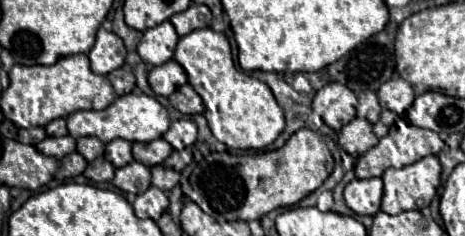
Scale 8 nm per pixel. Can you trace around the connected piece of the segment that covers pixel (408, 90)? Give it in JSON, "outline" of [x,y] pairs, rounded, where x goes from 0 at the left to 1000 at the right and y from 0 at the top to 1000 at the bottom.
{"outline":[[[845,326],[819,360],[819,377],[811,386],[811,411],[815,411],[815,436],[824,462],[867,487],[884,453],[892,394],[888,394],[888,369],[871,335]]]}

